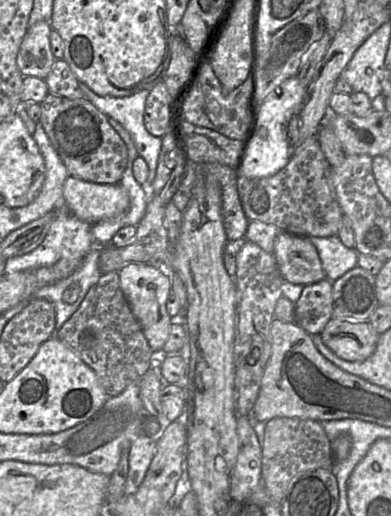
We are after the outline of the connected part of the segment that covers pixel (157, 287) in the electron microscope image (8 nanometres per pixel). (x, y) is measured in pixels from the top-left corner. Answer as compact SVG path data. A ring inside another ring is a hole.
M129 263L123 266L118 274L121 290L130 305L132 313L141 325L151 350L157 356L161 356L173 323L173 318L166 309L168 296L172 292L168 273L164 269L145 263Z

